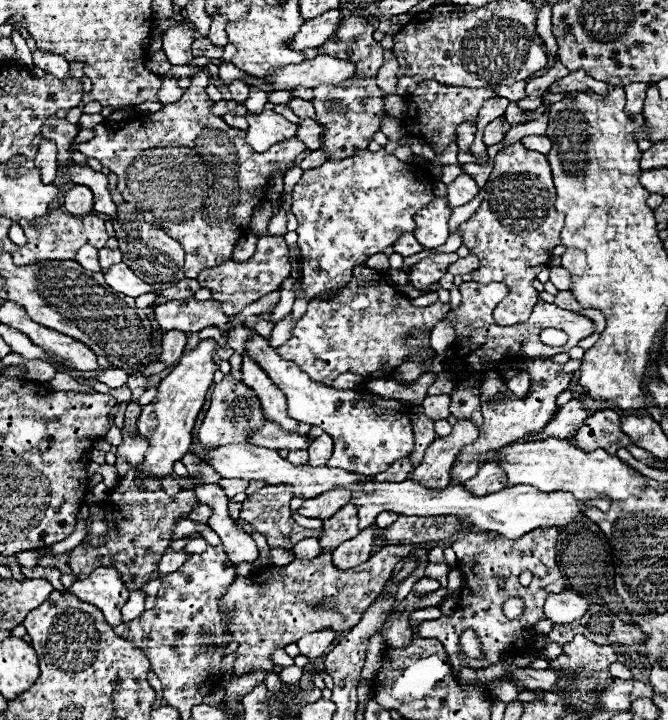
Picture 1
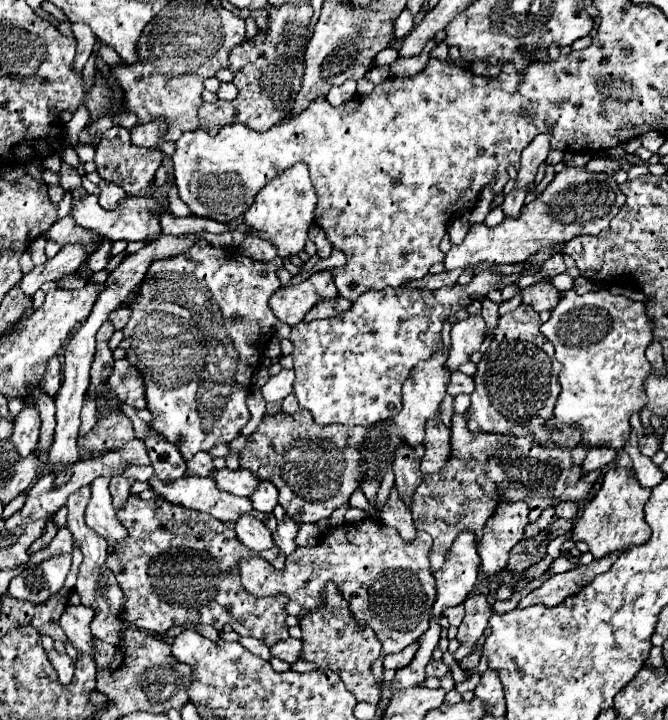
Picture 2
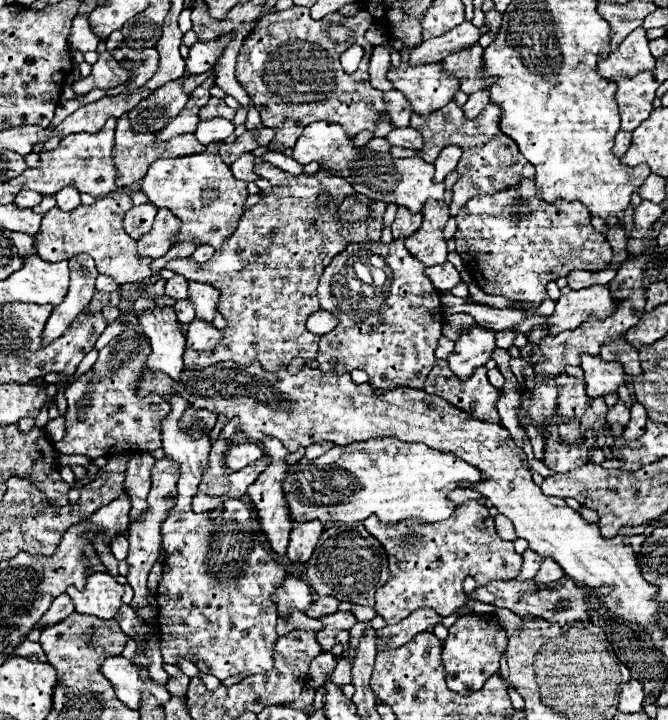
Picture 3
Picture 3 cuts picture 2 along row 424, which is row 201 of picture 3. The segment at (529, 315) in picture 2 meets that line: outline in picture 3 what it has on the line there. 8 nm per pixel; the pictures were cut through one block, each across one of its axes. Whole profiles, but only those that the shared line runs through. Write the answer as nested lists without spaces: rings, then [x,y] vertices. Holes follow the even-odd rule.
[[[524,180],[518,188],[508,188],[506,192],[496,192],[492,196],[476,196],[466,202],[466,206],[456,216],[458,230],[454,236],[470,236],[468,240],[458,240],[456,246],[466,246],[468,272],[474,282],[486,292],[504,296],[512,302],[528,302],[536,308],[546,300],[546,284],[566,278],[572,270],[598,272],[612,262],[612,248],[604,234],[590,224],[590,212],[584,204],[548,204],[536,196],[536,186]]]

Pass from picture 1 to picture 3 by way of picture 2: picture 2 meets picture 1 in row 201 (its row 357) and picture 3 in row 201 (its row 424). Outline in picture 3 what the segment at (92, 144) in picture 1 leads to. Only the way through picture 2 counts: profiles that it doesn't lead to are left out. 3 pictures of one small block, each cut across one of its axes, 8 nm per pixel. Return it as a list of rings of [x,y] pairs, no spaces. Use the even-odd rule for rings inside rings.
[[[202,152],[184,158],[160,158],[148,168],[148,174],[142,180],[142,190],[152,204],[168,208],[176,218],[180,218],[182,228],[176,244],[196,238],[200,244],[208,244],[212,248],[220,248],[220,244],[232,236],[236,222],[242,216],[244,200],[248,198],[246,184],[234,180],[230,168],[222,162],[218,152]]]

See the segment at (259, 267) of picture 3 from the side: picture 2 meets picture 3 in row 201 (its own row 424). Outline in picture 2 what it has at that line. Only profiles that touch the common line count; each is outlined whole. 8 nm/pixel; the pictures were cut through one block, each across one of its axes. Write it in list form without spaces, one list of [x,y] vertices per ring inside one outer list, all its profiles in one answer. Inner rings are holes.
[[[308,410],[296,414],[264,416],[254,434],[248,436],[248,444],[242,450],[240,464],[250,470],[258,480],[276,484],[280,492],[280,506],[296,522],[318,522],[330,518],[332,512],[348,504],[350,494],[358,488],[360,472],[358,448],[366,438],[364,426],[330,424],[320,426],[312,420]]]

